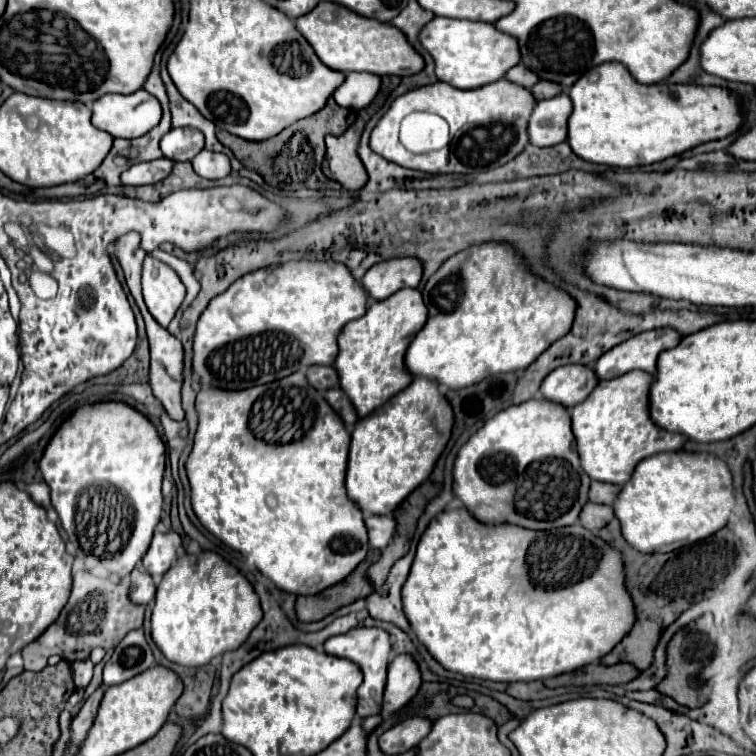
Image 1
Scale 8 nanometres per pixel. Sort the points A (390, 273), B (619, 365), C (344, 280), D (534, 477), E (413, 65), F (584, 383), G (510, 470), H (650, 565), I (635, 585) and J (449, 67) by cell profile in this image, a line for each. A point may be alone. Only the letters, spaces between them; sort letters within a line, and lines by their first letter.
A
B
C
D G
E
F
H I
J

